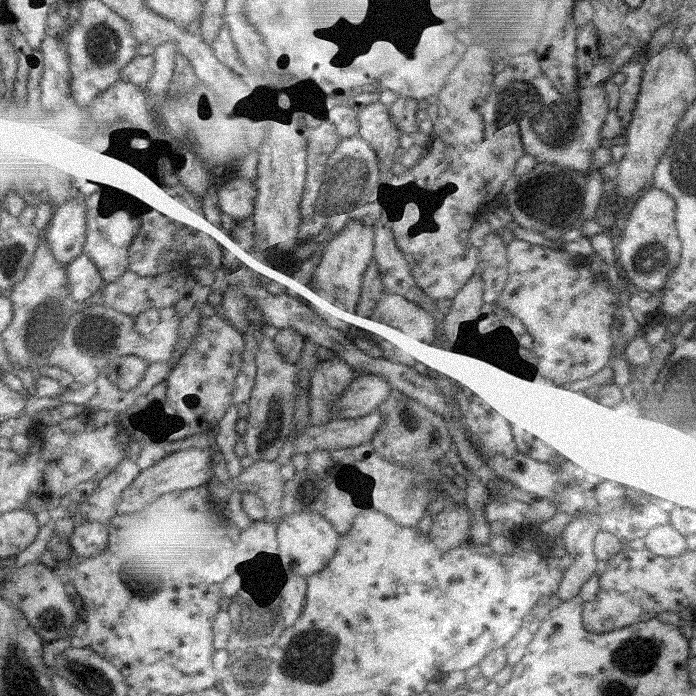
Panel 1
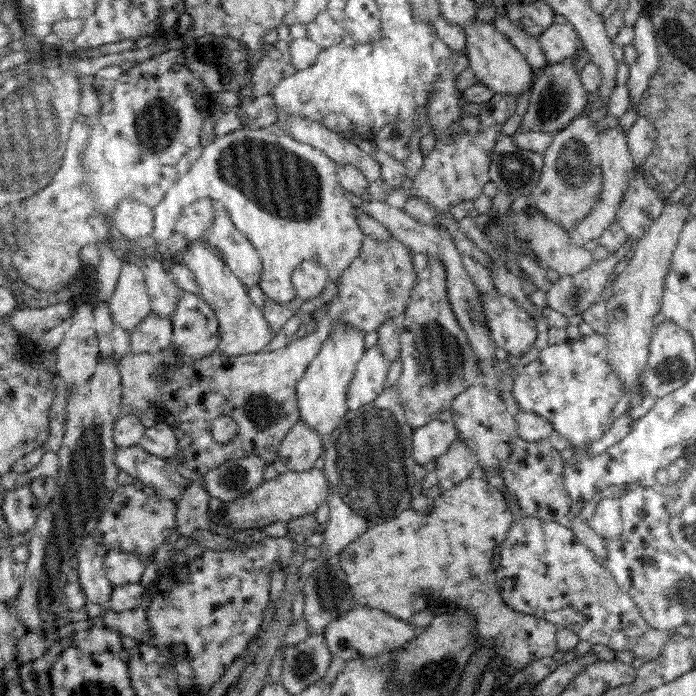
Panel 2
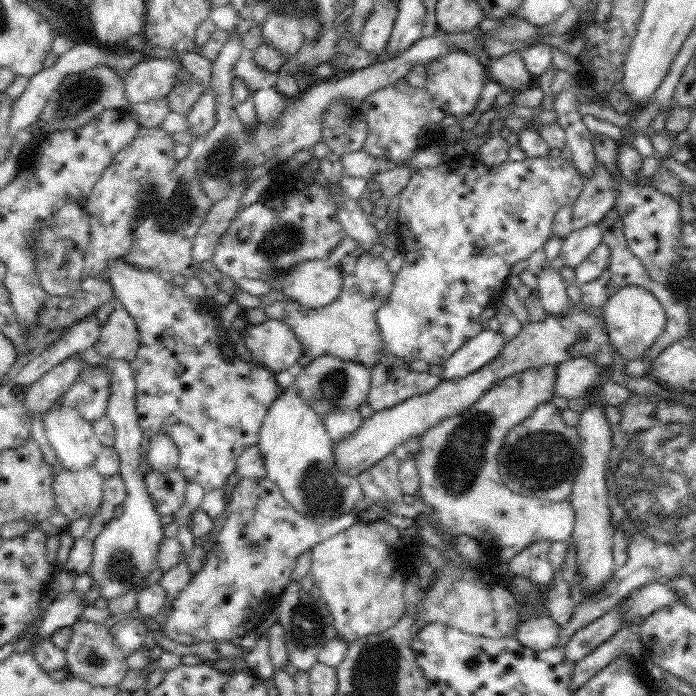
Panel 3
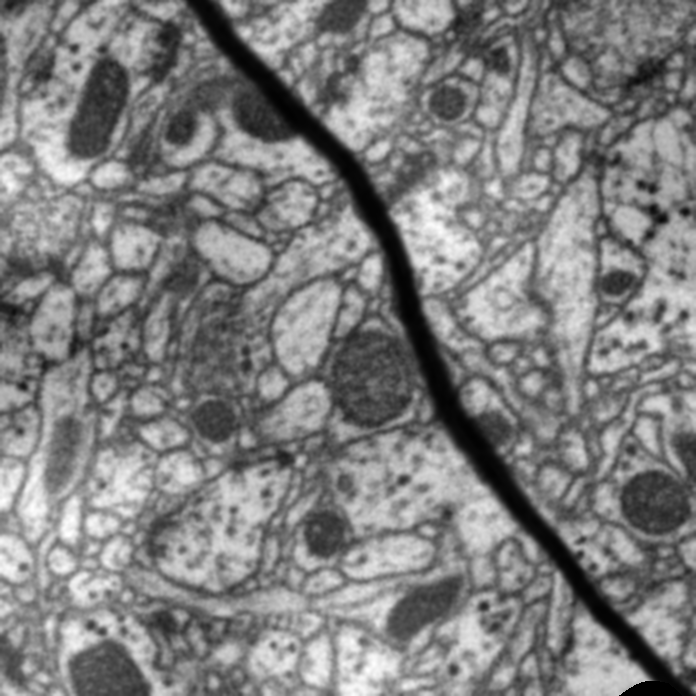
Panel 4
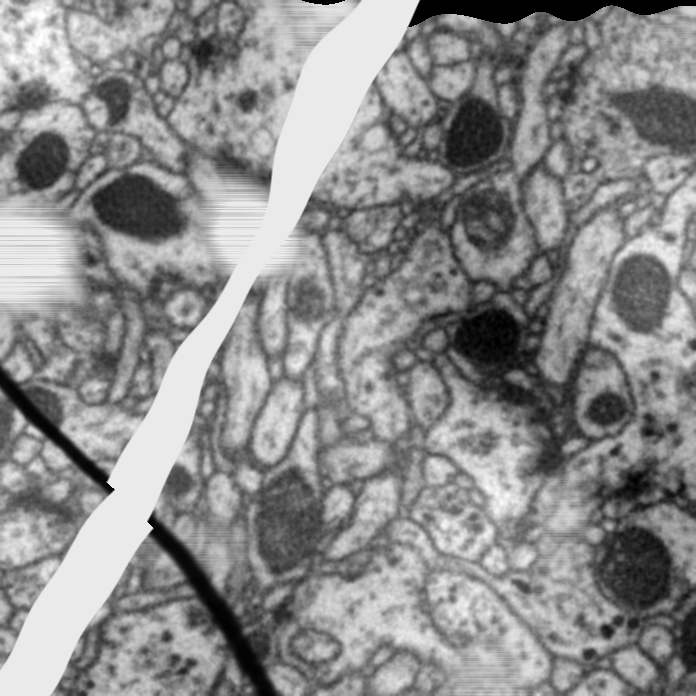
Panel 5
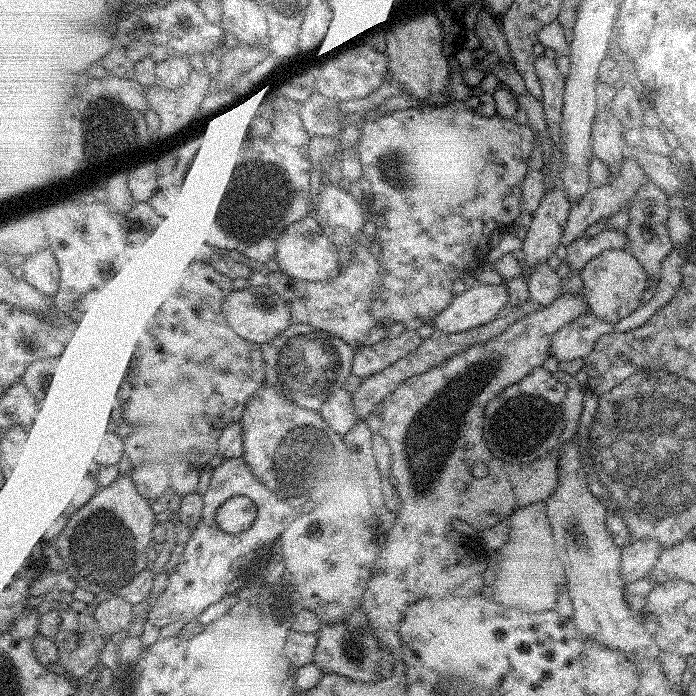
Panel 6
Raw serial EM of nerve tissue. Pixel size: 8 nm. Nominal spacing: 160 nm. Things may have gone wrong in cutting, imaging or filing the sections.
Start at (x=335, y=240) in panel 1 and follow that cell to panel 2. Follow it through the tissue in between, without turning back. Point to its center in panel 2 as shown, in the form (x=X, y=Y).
(x=370, y=381)

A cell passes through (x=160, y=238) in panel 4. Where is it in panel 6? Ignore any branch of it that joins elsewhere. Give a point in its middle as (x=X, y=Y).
(x=42, y=270)

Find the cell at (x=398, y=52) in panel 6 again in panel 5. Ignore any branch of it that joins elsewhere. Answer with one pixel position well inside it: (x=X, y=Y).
(x=401, y=85)

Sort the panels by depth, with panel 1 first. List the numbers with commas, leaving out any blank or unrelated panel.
1, 5, 2, 4, 3, 6

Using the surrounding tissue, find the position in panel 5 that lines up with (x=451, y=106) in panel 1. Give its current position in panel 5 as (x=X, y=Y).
(x=426, y=226)

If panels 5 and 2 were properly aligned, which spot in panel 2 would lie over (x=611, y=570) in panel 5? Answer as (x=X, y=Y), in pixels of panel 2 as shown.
(x=683, y=525)

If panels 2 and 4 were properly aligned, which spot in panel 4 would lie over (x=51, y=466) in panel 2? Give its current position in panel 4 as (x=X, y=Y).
(x=34, y=422)

